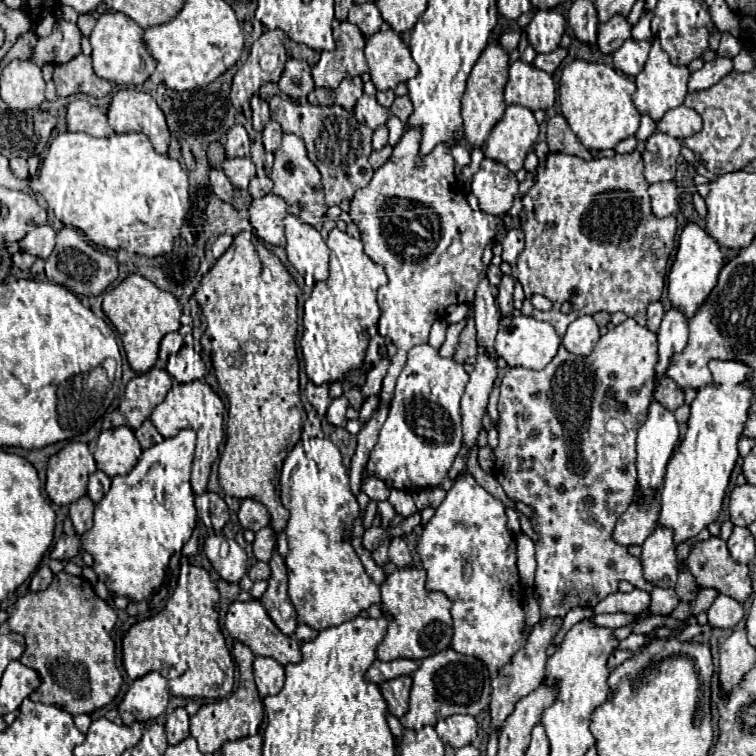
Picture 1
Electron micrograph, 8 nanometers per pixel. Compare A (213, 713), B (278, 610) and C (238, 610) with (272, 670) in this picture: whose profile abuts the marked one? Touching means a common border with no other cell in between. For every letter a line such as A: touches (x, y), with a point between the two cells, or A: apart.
A: touches (254, 680)
B: apart
C: touches (272, 658)

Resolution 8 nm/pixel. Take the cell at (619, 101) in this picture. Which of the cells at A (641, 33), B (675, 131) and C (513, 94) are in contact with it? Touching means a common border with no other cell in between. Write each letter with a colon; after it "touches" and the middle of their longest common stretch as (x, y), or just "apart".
A: apart
B: apart
C: touches (557, 93)

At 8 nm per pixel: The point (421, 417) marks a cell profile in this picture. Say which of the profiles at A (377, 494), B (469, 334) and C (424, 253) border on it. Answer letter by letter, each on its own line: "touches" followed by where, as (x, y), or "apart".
A: touches (377, 477)
B: touches (458, 361)
C: touches (406, 359)

